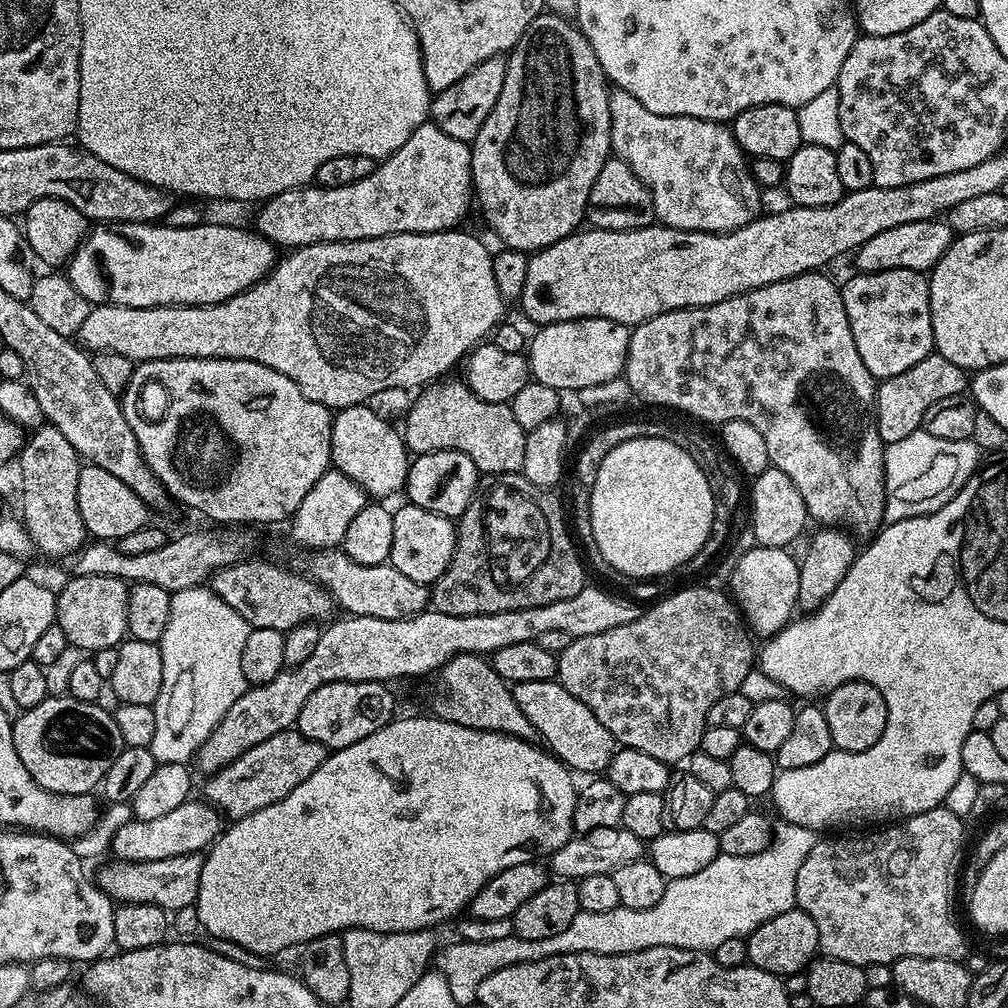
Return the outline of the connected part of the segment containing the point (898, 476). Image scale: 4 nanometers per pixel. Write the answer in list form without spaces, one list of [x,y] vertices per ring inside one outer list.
[[[921,430],[910,434],[910,438],[902,438],[902,442],[887,445],[884,449],[885,521],[893,524],[937,512],[962,490],[962,486],[966,486],[981,464],[982,453],[972,439],[946,442],[946,438],[934,438]]]

